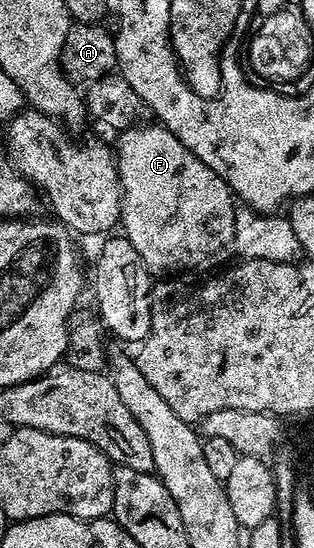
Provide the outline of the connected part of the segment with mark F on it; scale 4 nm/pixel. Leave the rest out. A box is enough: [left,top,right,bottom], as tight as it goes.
[115,125,237,270]

